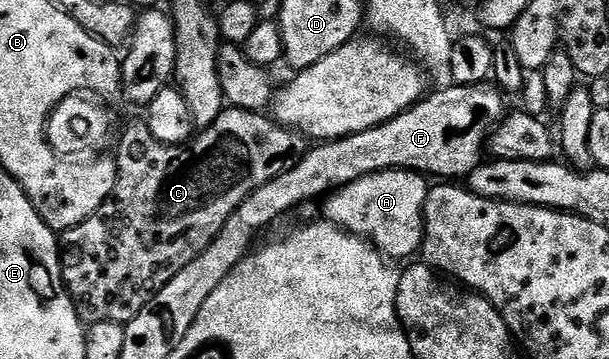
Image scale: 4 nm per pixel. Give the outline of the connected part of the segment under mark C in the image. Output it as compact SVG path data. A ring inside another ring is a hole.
M231 106L225 107L224 112L218 114L218 118L214 118L214 122L210 126L199 129L192 139L184 144L158 142L158 138L154 138L154 134L150 134L150 126L147 122L130 125L121 134L120 145L117 146L116 153L114 153L116 185L108 196L108 203L103 204L93 216L86 218L86 222L65 231L59 237L60 247L63 249L64 285L68 287L68 293L72 295L72 301L78 310L80 319L84 321L85 325L98 322L118 322L125 325L132 321L134 314L138 314L138 310L142 310L142 306L146 306L146 302L150 302L150 298L154 298L154 294L158 294L158 290L162 290L162 286L166 286L166 282L170 282L170 278L174 278L174 274L178 274L178 270L190 266L190 262L194 262L194 258L198 258L198 254L202 254L202 250L211 246L212 241L220 235L222 226L226 226L228 219L235 214L238 206L242 206L242 202L251 192L266 186L266 182L270 182L286 169L294 167L296 161L306 155L309 147L308 137L303 136L301 132L293 132L291 128L283 128L272 119L271 115L265 114L263 111L251 112L245 108Z

